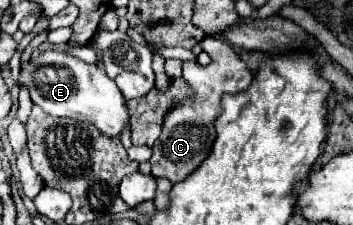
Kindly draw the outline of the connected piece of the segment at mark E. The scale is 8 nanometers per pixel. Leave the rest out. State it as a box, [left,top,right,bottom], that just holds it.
[19,51,129,137]

